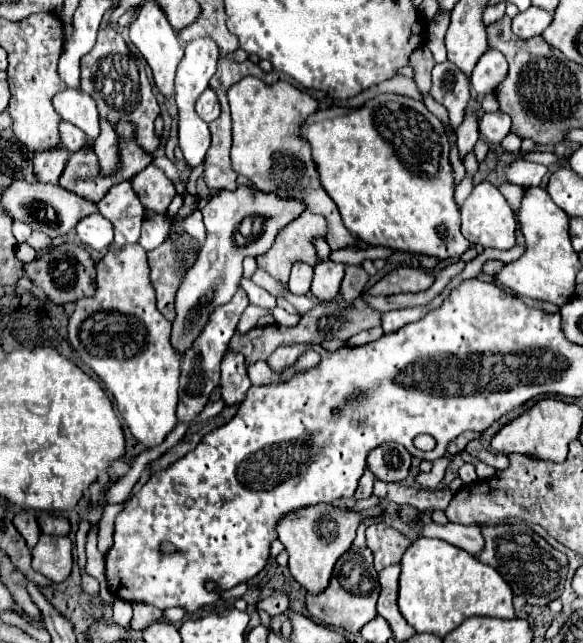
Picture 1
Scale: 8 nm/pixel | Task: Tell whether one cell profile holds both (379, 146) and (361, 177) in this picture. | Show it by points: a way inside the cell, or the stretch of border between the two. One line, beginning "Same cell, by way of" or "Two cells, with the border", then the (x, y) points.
Same cell, by way of (376, 164)

